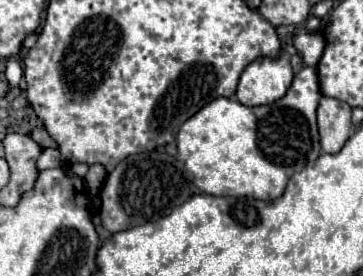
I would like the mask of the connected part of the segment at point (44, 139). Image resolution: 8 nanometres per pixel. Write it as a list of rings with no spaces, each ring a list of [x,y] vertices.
[[[35,128],[31,132],[31,138],[41,146],[41,148],[57,148],[57,142],[47,134],[45,128]]]

